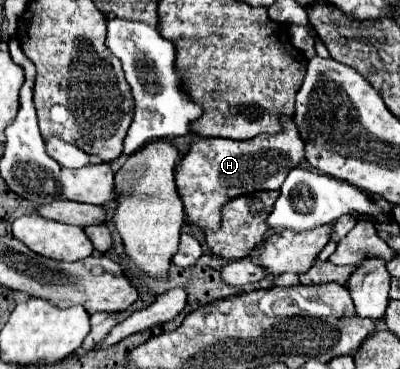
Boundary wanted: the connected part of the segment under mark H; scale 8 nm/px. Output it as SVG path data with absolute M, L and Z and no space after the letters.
M281 115L281 131L275 135L257 135L249 141L201 137L191 145L189 153L179 163L175 181L189 221L201 229L219 229L219 209L227 199L253 191L279 189L287 173L301 163L305 163L305 143L297 131L293 117Z

